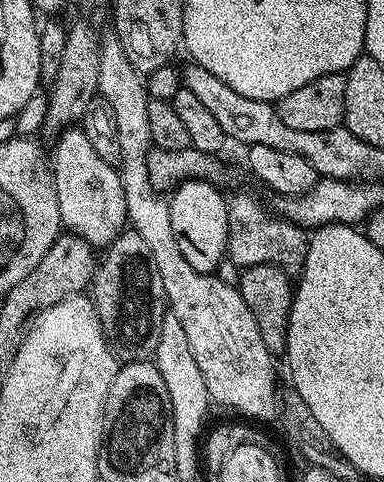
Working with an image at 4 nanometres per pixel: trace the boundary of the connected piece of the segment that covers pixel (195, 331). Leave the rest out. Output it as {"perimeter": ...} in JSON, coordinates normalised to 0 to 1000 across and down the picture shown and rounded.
{"perimeter":[[[271,73],[258,102],[263,145],[253,151],[253,178],[258,197],[284,212],[294,247],[305,253],[305,288],[315,295],[320,322],[305,346],[326,394],[331,452],[339,471],[367,485],[367,494],[388,502],[388,519],[398,519],[398,544],[409,544],[409,568],[419,568],[419,593],[435,612],[440,643],[461,651],[482,683],[503,745],[534,784],[547,836],[604,846],[654,876],[714,873],[732,828],[729,815],[716,815],[719,749],[690,710],[680,710],[680,685],[669,685],[669,668],[659,651],[648,651],[638,618],[628,618],[609,587],[589,589],[570,568],[503,560],[503,552],[482,544],[482,527],[471,527],[461,494],[451,494],[438,409],[417,402],[393,378],[383,326],[393,322],[398,301],[388,278],[388,201],[375,151],[359,149],[336,120],[326,120],[307,75]]]}

